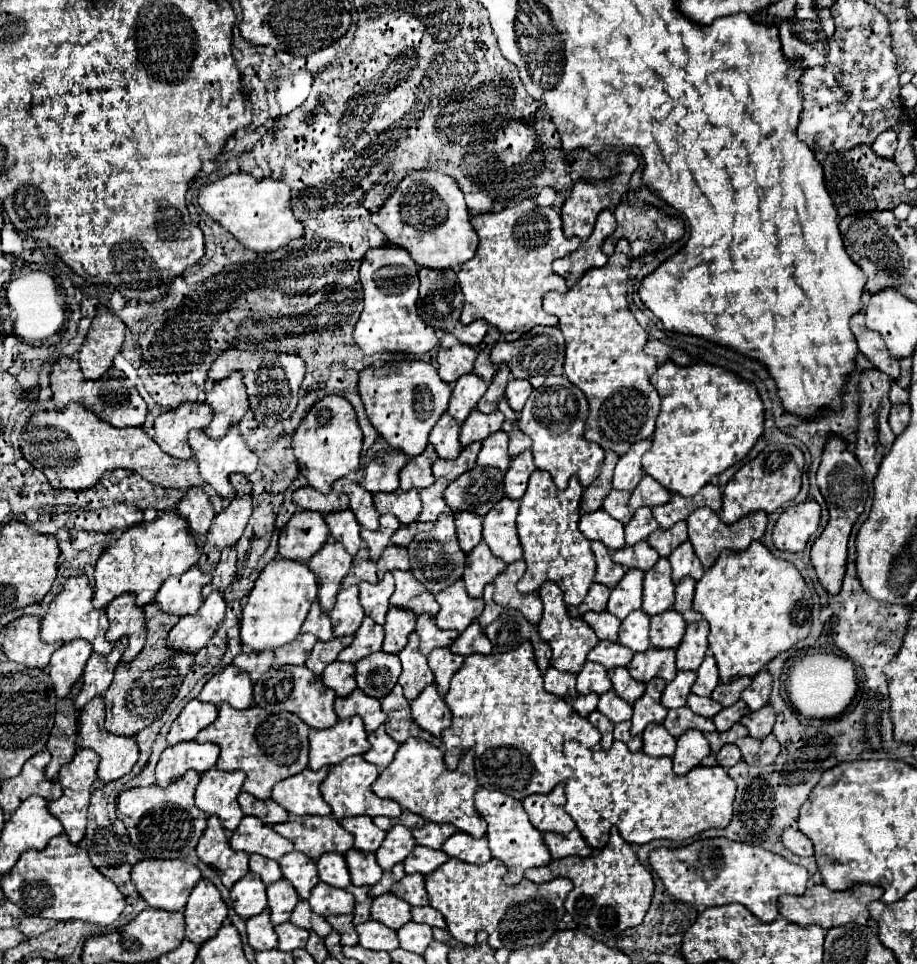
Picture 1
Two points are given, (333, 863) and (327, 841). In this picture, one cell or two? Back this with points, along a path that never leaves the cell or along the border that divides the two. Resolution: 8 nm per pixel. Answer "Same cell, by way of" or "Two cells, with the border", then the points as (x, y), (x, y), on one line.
Two cells, with the border (316, 861), (321, 856), (323, 856), (323, 854), (328, 854), (331, 852), (338, 852), (339, 854), (345, 855)

